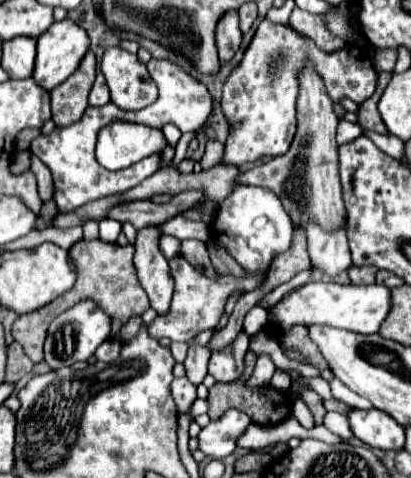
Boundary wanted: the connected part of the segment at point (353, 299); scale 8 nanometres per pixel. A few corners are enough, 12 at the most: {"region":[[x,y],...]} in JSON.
{"region":[[308,282],[270,308],[278,334],[376,334],[390,288]]}

